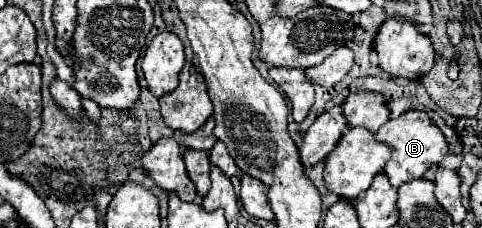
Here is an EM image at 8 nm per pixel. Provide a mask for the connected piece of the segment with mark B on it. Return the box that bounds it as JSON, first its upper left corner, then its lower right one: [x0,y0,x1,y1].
[376,111,448,187]

